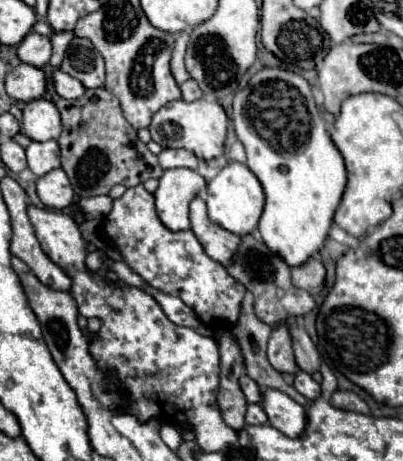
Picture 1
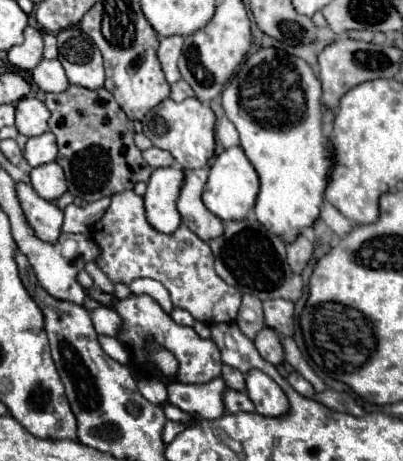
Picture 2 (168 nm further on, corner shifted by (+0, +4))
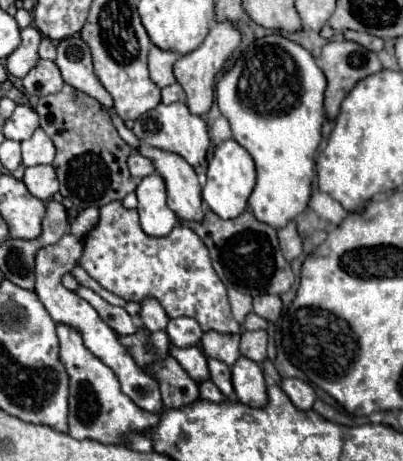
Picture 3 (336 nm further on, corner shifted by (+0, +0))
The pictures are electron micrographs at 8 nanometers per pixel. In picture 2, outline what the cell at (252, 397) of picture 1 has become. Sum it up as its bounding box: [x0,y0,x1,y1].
[222,365,246,391]

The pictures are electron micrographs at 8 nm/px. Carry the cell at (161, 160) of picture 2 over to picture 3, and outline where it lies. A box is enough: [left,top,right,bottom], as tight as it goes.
[128,153,154,179]

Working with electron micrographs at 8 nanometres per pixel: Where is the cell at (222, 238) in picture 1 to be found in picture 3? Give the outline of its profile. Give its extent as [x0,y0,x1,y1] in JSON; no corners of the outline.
[140,147,202,221]

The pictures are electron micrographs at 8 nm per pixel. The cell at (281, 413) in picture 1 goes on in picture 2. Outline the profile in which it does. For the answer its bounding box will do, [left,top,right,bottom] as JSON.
[246,369,286,415]

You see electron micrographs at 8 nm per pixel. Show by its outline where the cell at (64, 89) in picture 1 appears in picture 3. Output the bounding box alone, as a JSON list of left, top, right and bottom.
[22,59,64,97]

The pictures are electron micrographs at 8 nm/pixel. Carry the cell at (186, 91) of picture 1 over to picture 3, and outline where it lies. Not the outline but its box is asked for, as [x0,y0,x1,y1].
[162,83,186,105]

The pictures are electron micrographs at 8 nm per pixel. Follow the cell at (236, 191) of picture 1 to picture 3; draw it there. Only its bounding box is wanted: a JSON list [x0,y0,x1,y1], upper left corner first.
[202,139,256,219]

